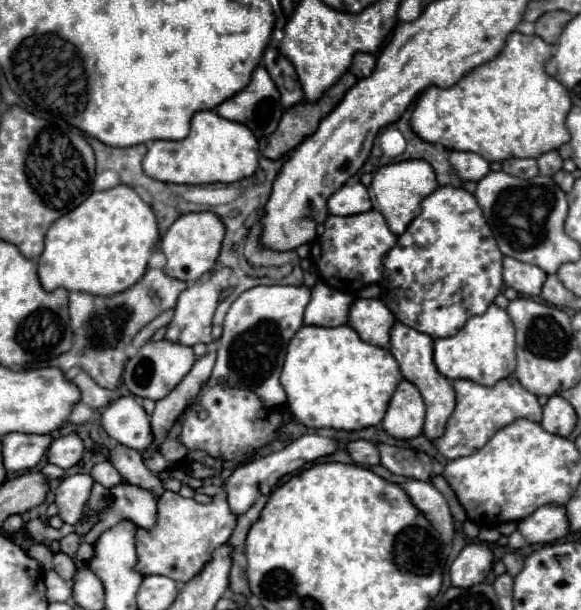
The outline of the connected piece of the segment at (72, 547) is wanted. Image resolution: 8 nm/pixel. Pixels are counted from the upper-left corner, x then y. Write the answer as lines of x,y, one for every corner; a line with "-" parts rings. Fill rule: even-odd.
70,533
59,540
62,552
65,552
70,558
74,559
75,554
81,544
81,537
75,533

